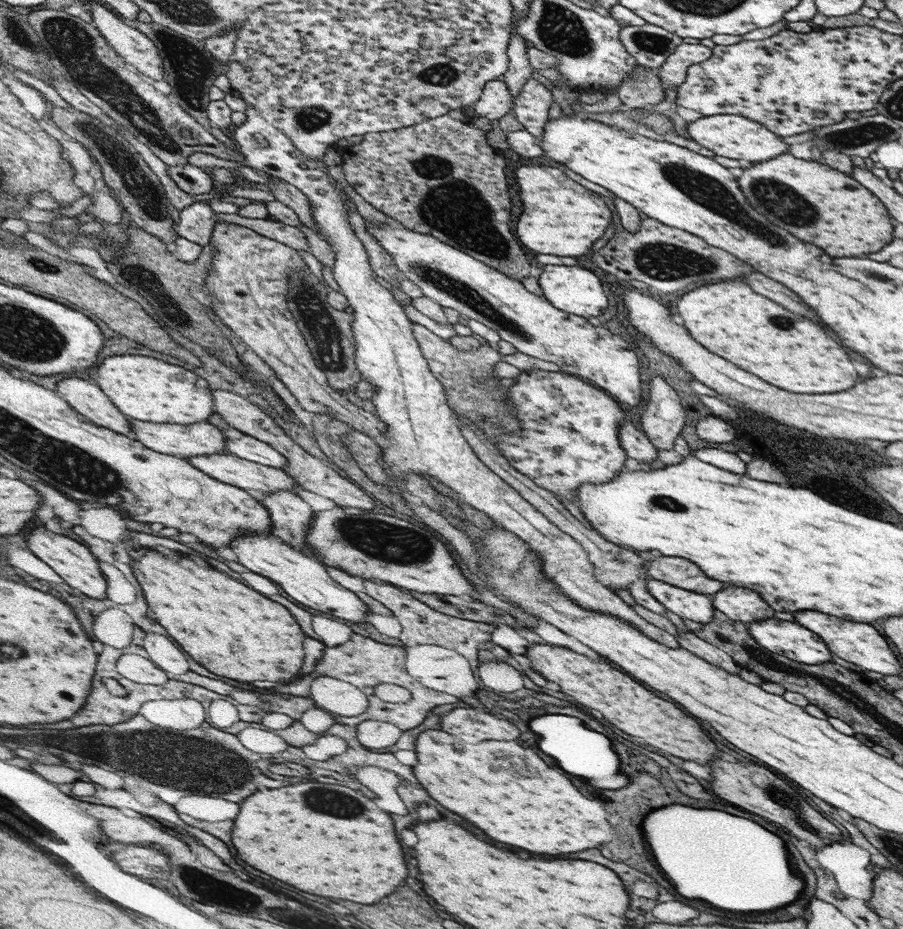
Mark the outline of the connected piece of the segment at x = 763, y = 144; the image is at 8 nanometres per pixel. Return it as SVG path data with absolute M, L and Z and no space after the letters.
M735 114L702 116L699 120L690 122L687 129L690 139L709 148L715 155L734 158L742 163L770 160L770 158L776 158L776 154L780 156L789 150L789 144L782 142L782 137L778 137L764 125Z

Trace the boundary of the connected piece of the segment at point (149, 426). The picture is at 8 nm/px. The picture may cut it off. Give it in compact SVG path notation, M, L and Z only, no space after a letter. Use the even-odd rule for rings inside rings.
M129 419L129 425L134 440L150 447L150 450L162 454L176 455L181 458L194 458L193 456L228 453L225 449L225 431L218 429L218 427L207 421L185 425Z

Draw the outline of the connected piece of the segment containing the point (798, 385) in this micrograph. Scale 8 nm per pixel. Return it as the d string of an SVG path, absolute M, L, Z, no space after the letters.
M730 279L696 288L684 294L676 306L684 326L702 346L782 390L832 394L848 390L858 382L850 356L826 330L756 294L742 280Z

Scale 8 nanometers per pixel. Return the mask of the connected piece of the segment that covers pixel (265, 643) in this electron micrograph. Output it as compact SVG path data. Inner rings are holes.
M146 550L144 556L136 558L132 570L156 620L182 650L194 660L212 660L202 662L204 668L213 672L224 668L228 672L218 672L218 675L248 683L292 680L300 672L304 634L282 604L268 600L214 568L198 566L188 558L170 560L156 550Z

